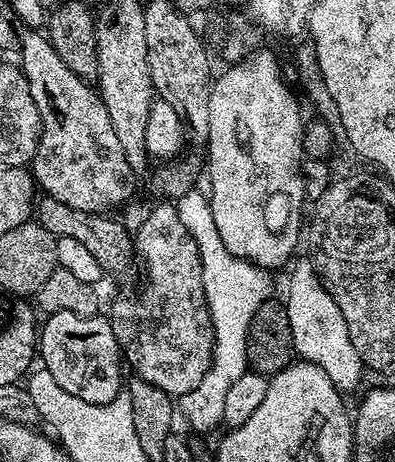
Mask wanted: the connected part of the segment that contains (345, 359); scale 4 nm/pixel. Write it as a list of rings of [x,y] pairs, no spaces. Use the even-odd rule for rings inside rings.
[[[311,259],[300,264],[300,303],[296,306],[296,314],[295,310],[289,313],[288,319],[293,351],[303,361],[318,364],[341,392],[349,392],[359,384],[362,372],[366,370],[364,361],[350,339],[349,328],[338,304],[335,304],[334,298],[325,288]]]

